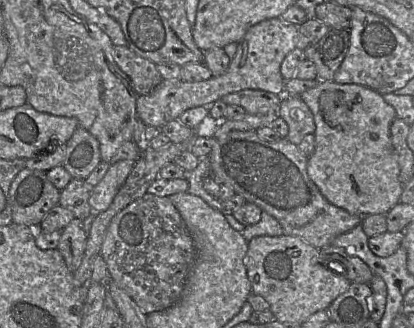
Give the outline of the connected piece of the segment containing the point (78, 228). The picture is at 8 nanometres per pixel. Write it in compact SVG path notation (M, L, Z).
M76 219L62 231L57 250L62 254L70 272L75 272L82 263L88 236L82 229L82 221Z

